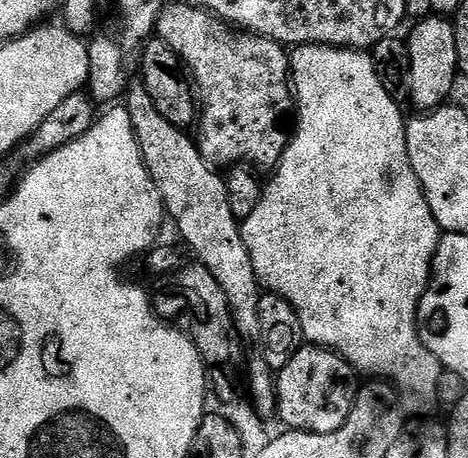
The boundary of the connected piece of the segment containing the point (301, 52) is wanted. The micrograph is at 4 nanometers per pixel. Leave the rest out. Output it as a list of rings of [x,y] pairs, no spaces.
[[[297,45],[290,53],[290,80],[296,103],[292,139],[288,142],[280,164],[271,174],[272,182],[263,186],[261,199],[254,211],[250,211],[248,218],[240,222],[242,243],[246,243],[246,251],[250,251],[254,275],[258,275],[261,286],[267,292],[282,295],[282,299],[286,299],[286,303],[290,303],[290,307],[298,311],[298,320],[302,323],[307,344],[333,349],[347,359],[353,369],[361,374],[369,373],[372,379],[387,379],[398,390],[399,400],[405,410],[408,408],[416,413],[432,413],[436,409],[436,400],[440,397],[442,366],[440,360],[430,355],[430,351],[420,341],[418,314],[424,289],[432,275],[432,263],[436,260],[442,230],[430,211],[430,203],[426,203],[426,195],[418,183],[418,175],[414,175],[414,167],[410,167],[408,126],[406,116],[400,110],[403,109],[401,102],[386,95],[386,87],[382,87],[382,79],[378,79],[378,71],[371,56],[358,49],[336,49],[332,45]]]

